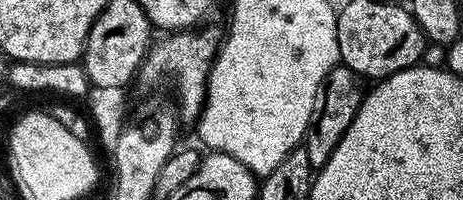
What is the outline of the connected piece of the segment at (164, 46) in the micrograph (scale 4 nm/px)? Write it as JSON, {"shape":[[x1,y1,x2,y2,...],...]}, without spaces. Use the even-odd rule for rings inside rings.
{"shape":[[208,23,197,29,175,31,164,36,167,37,164,41,156,40,145,58,146,68,164,69,171,73,175,80,174,100,177,102,177,113,184,122,195,123,199,120,203,104,207,101,207,80,224,36,224,30,219,30,215,23]]}

